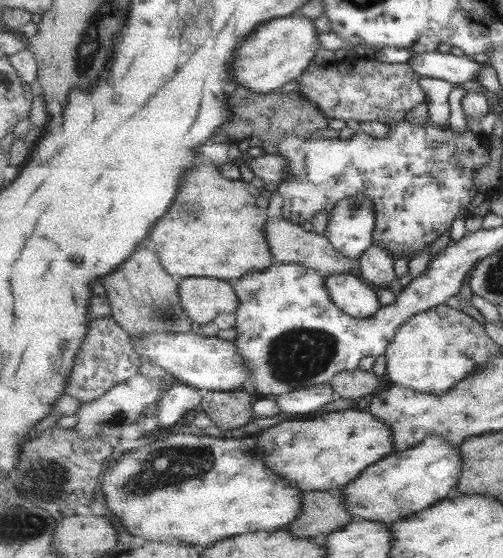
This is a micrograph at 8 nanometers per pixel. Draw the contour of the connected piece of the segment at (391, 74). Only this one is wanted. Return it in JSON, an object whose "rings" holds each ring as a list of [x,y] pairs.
{"rings":[[[351,55],[345,61],[318,65],[314,62],[297,78],[299,91],[315,103],[328,118],[358,122],[382,121],[384,124],[400,122],[410,111],[427,101],[421,76],[406,63],[382,63],[376,60],[360,60]]]}

